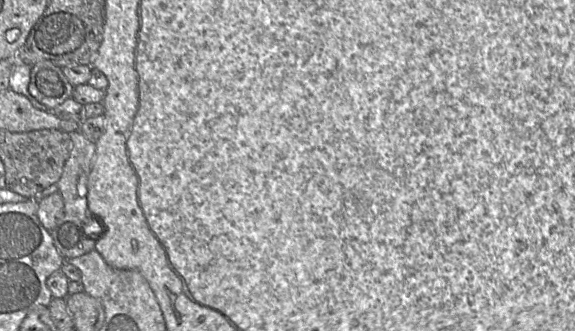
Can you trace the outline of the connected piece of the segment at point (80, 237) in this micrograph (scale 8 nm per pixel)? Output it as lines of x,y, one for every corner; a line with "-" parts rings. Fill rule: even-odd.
80,130
72,132
70,136
71,152
64,165
62,176
57,182
58,191
64,200
64,215
55,228
48,230
55,247
65,259
79,257
94,250
96,239
100,236
100,232
97,232
98,225
95,224
98,220
89,211
87,201
88,177
96,152
96,144
86,138

